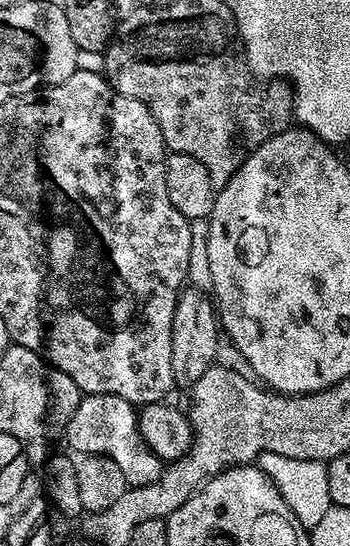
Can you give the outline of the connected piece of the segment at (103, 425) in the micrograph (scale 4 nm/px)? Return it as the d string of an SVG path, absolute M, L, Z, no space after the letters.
M84 394L67 423L66 439L72 447L70 450L79 451L80 456L104 455L112 459L121 468L121 473L125 473L128 487L140 487L157 481L165 466L164 460L159 459L141 437L136 404L116 395Z

